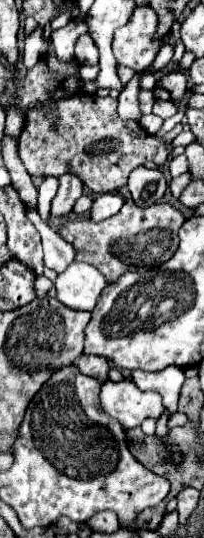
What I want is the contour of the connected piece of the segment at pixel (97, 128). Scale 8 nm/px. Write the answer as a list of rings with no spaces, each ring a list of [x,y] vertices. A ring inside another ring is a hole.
[[[78,93],[58,101],[56,107],[30,111],[18,145],[26,171],[32,177],[60,177],[64,173],[74,173],[94,195],[102,195],[122,189],[130,171],[144,165],[146,161],[160,165],[166,163],[170,159],[168,143],[172,143],[180,129],[176,127],[162,137],[150,135],[138,123],[120,119],[114,111],[116,105],[118,101],[112,97]]]

